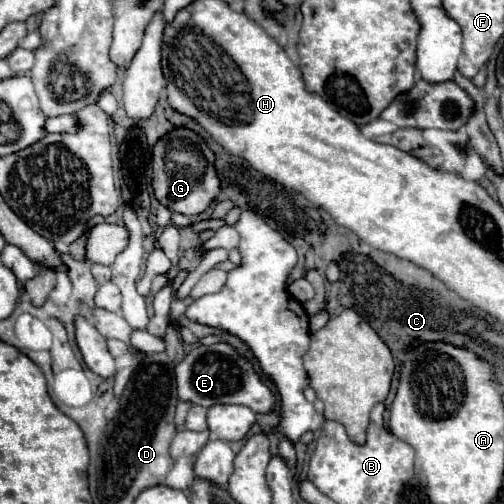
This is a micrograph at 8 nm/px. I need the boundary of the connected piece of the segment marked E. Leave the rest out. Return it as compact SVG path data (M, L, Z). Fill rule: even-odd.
M220 342L212 346L198 346L176 368L178 400L198 404L204 408L216 404L242 404L254 412L270 412L274 406L274 394L254 372L254 366L244 360L232 346Z

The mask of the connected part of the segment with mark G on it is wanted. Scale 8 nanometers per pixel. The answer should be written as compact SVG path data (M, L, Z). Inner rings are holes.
M178 128L164 136L152 152L154 160L154 196L172 212L186 216L202 214L220 192L220 180L214 170L214 152L188 128Z

